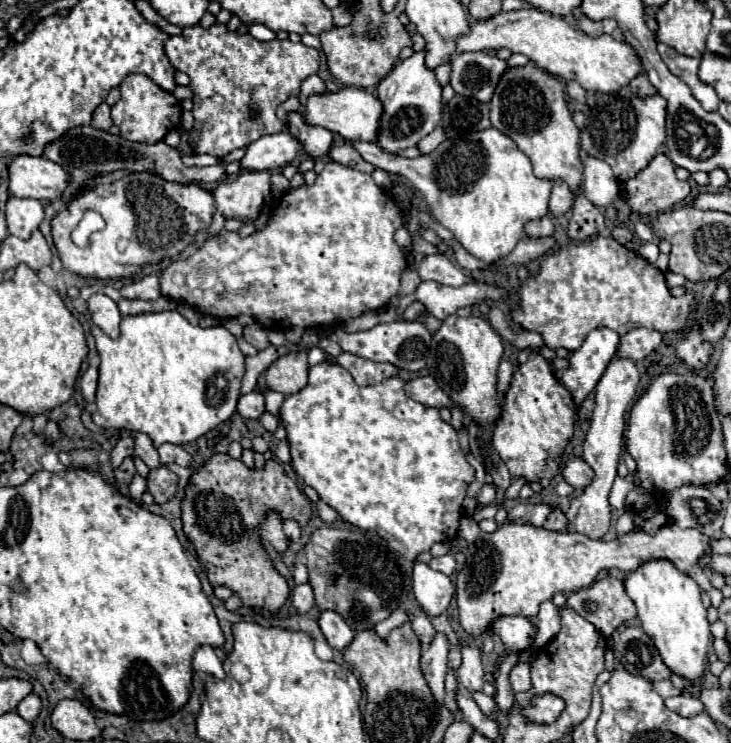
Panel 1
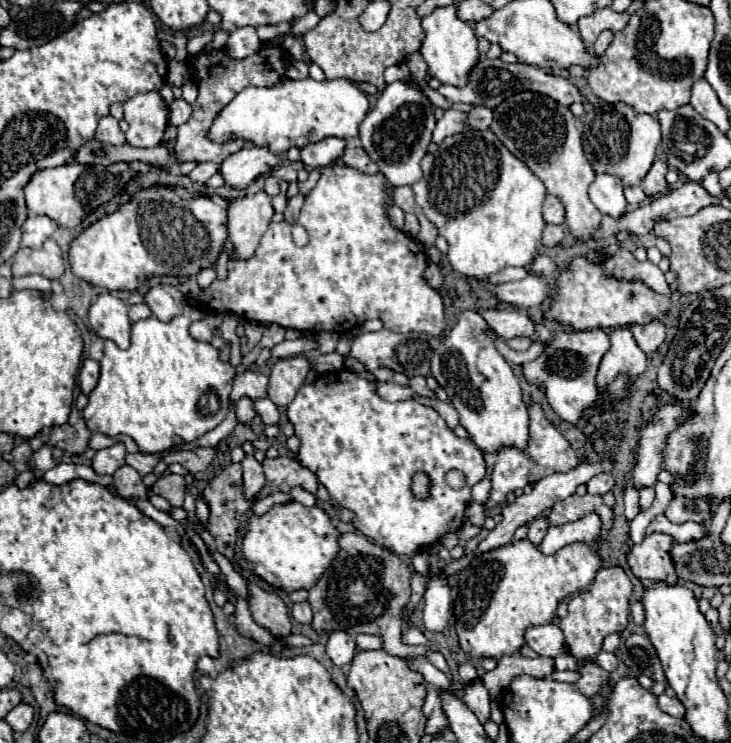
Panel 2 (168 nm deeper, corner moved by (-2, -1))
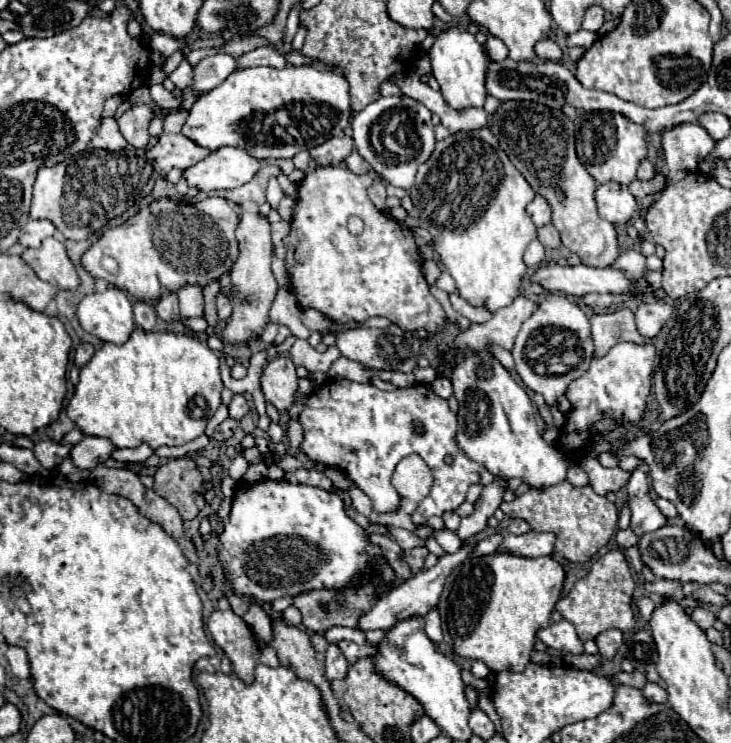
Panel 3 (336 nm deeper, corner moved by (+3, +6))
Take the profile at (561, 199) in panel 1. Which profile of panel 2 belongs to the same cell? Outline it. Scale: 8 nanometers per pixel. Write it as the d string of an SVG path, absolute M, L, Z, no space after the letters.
M547 195L545 197L545 203L543 203L543 219L545 219L545 223L553 223L553 225L563 225L563 221L565 221L563 205L553 195Z

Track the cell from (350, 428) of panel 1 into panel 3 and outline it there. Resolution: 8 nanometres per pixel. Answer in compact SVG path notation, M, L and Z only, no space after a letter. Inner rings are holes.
M334 378L310 394L296 392L294 402L302 404L298 418L304 428L302 452L314 464L344 470L372 500L376 512L390 512L390 506L398 506L390 478L396 464L408 454L422 456L434 474L430 494L412 514L414 524L426 524L432 516L454 512L466 500L468 486L480 478L482 466L458 448L456 414L450 412L448 402L438 398L430 386L416 384L396 392L382 392L372 384ZM446 456L452 458L452 464L444 462Z

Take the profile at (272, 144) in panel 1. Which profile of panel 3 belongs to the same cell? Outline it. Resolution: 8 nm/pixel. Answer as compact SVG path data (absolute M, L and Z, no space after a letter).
M218 148L198 164L186 168L188 186L196 186L198 190L222 190L222 188L238 188L252 180L252 176L262 166L260 160L254 160L242 148Z

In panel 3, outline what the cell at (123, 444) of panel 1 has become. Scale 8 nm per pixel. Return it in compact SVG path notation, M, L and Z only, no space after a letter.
M84 436L82 442L78 442L72 448L72 460L78 468L96 468L98 464L106 462L108 458L112 458L114 452L114 444L110 444L110 440L106 438L94 438L94 436Z

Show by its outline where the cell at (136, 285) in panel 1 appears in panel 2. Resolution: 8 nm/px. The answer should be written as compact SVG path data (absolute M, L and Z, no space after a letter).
M157 285L153 287L147 295L145 301L149 305L149 309L157 315L159 321L171 321L173 317L183 313L183 307L187 303L185 295L173 287L173 285Z

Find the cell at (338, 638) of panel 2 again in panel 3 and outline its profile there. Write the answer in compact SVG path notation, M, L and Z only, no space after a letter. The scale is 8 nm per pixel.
M328 644L326 654L324 654L324 670L326 670L326 678L328 680L336 680L336 678L344 678L346 676L348 662L346 662L344 654L340 652L338 644Z

